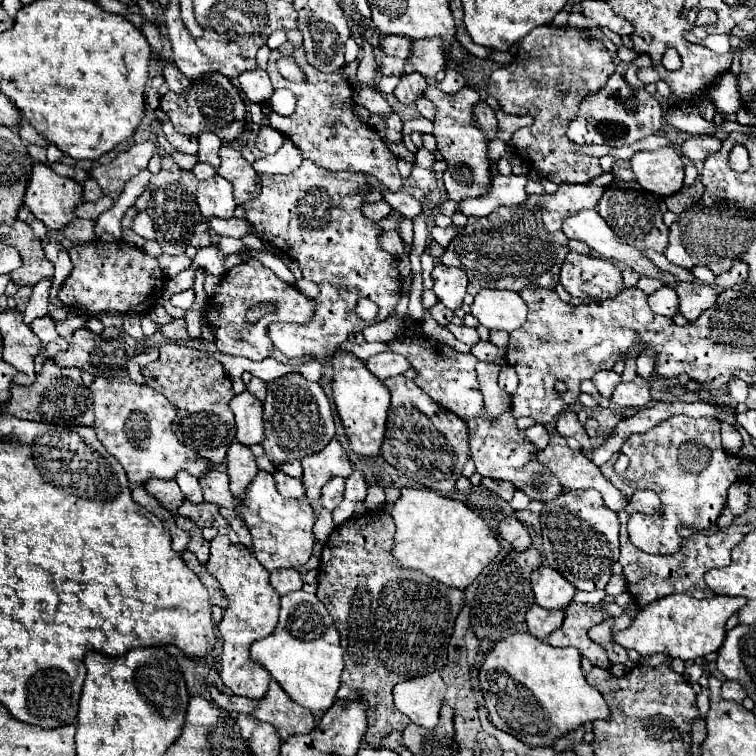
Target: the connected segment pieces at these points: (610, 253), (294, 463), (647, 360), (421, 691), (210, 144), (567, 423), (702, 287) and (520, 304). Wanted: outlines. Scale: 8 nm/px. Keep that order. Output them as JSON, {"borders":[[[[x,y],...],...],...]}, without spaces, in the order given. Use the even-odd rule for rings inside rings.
{"borders":[[[[583,210],[569,216],[563,222],[563,232],[567,238],[581,240],[607,260],[623,262],[627,268],[637,270],[645,276],[659,276],[663,282],[677,282],[673,274],[659,270],[651,260],[641,256],[641,252],[613,234],[607,222],[597,214],[597,210]]],[[[287,460],[283,464],[279,464],[279,470],[285,472],[287,476],[293,476],[293,478],[301,478],[303,472],[301,472],[301,462],[299,460]]],[[[649,352],[641,354],[637,360],[637,374],[643,378],[651,378],[653,376],[653,358]]],[[[439,672],[399,682],[393,688],[397,710],[407,714],[413,724],[419,724],[423,728],[437,726],[443,696],[445,696],[445,682],[439,676]]],[[[213,132],[199,134],[197,160],[205,162],[205,164],[211,164],[213,168],[217,168],[219,166],[219,148],[221,148],[221,140]]],[[[563,412],[563,414],[559,414],[555,428],[557,428],[557,432],[559,432],[561,436],[565,436],[565,438],[573,436],[573,438],[581,444],[581,450],[583,450],[587,456],[591,454],[593,444],[591,444],[591,440],[589,440],[585,428],[579,424],[575,412]]],[[[675,284],[675,292],[679,296],[679,312],[685,314],[689,322],[693,322],[703,310],[711,308],[717,300],[717,292],[709,284]]],[[[481,290],[475,296],[471,314],[489,330],[513,332],[523,326],[527,306],[513,290]]]]}

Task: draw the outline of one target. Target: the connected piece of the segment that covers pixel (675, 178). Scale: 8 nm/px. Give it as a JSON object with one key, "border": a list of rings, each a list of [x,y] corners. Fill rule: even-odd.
{"border":[[[673,148],[635,152],[631,170],[643,190],[659,196],[675,194],[683,188],[683,162]]]}

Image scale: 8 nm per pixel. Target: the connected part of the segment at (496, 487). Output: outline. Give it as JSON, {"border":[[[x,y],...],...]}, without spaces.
{"border":[[[483,478],[481,484],[485,484],[485,488],[489,488],[491,492],[495,492],[497,496],[501,496],[505,502],[511,502],[513,492],[515,492],[513,484],[503,482],[503,480],[493,480],[493,478]]]}

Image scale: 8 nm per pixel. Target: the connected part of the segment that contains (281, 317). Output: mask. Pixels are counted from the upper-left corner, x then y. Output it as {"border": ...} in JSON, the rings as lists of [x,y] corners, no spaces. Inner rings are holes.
{"border":[[[251,258],[235,268],[229,270],[229,274],[225,274],[223,282],[221,282],[221,290],[219,294],[215,294],[209,300],[207,306],[207,316],[209,322],[215,326],[215,344],[219,348],[219,352],[229,354],[229,356],[245,356],[249,360],[263,360],[263,358],[275,358],[279,362],[299,362],[299,360],[311,360],[309,356],[303,358],[293,358],[289,360],[287,356],[283,356],[273,342],[267,336],[267,326],[271,322],[295,322],[295,324],[307,324],[311,322],[311,316],[315,314],[315,300],[303,296],[297,288],[289,286],[287,282],[283,282],[281,278],[275,276],[275,272],[271,272],[269,268],[265,268],[259,260]],[[259,302],[273,302],[275,304],[275,316],[265,316],[261,318],[261,322],[257,324],[249,324],[245,314],[251,306],[259,304]]]}

